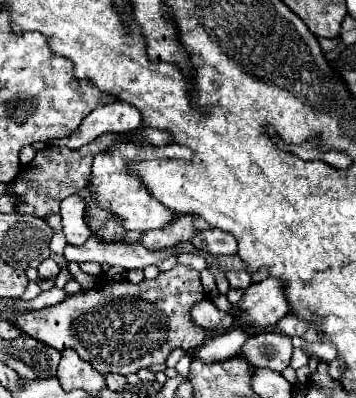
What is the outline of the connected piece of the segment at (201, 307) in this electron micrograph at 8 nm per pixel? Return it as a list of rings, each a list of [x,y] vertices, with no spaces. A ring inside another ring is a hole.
[[[201,299],[199,303],[195,303],[195,307],[191,309],[191,317],[197,325],[213,331],[225,331],[235,323],[235,319],[229,313],[217,309],[215,303],[209,299]]]

